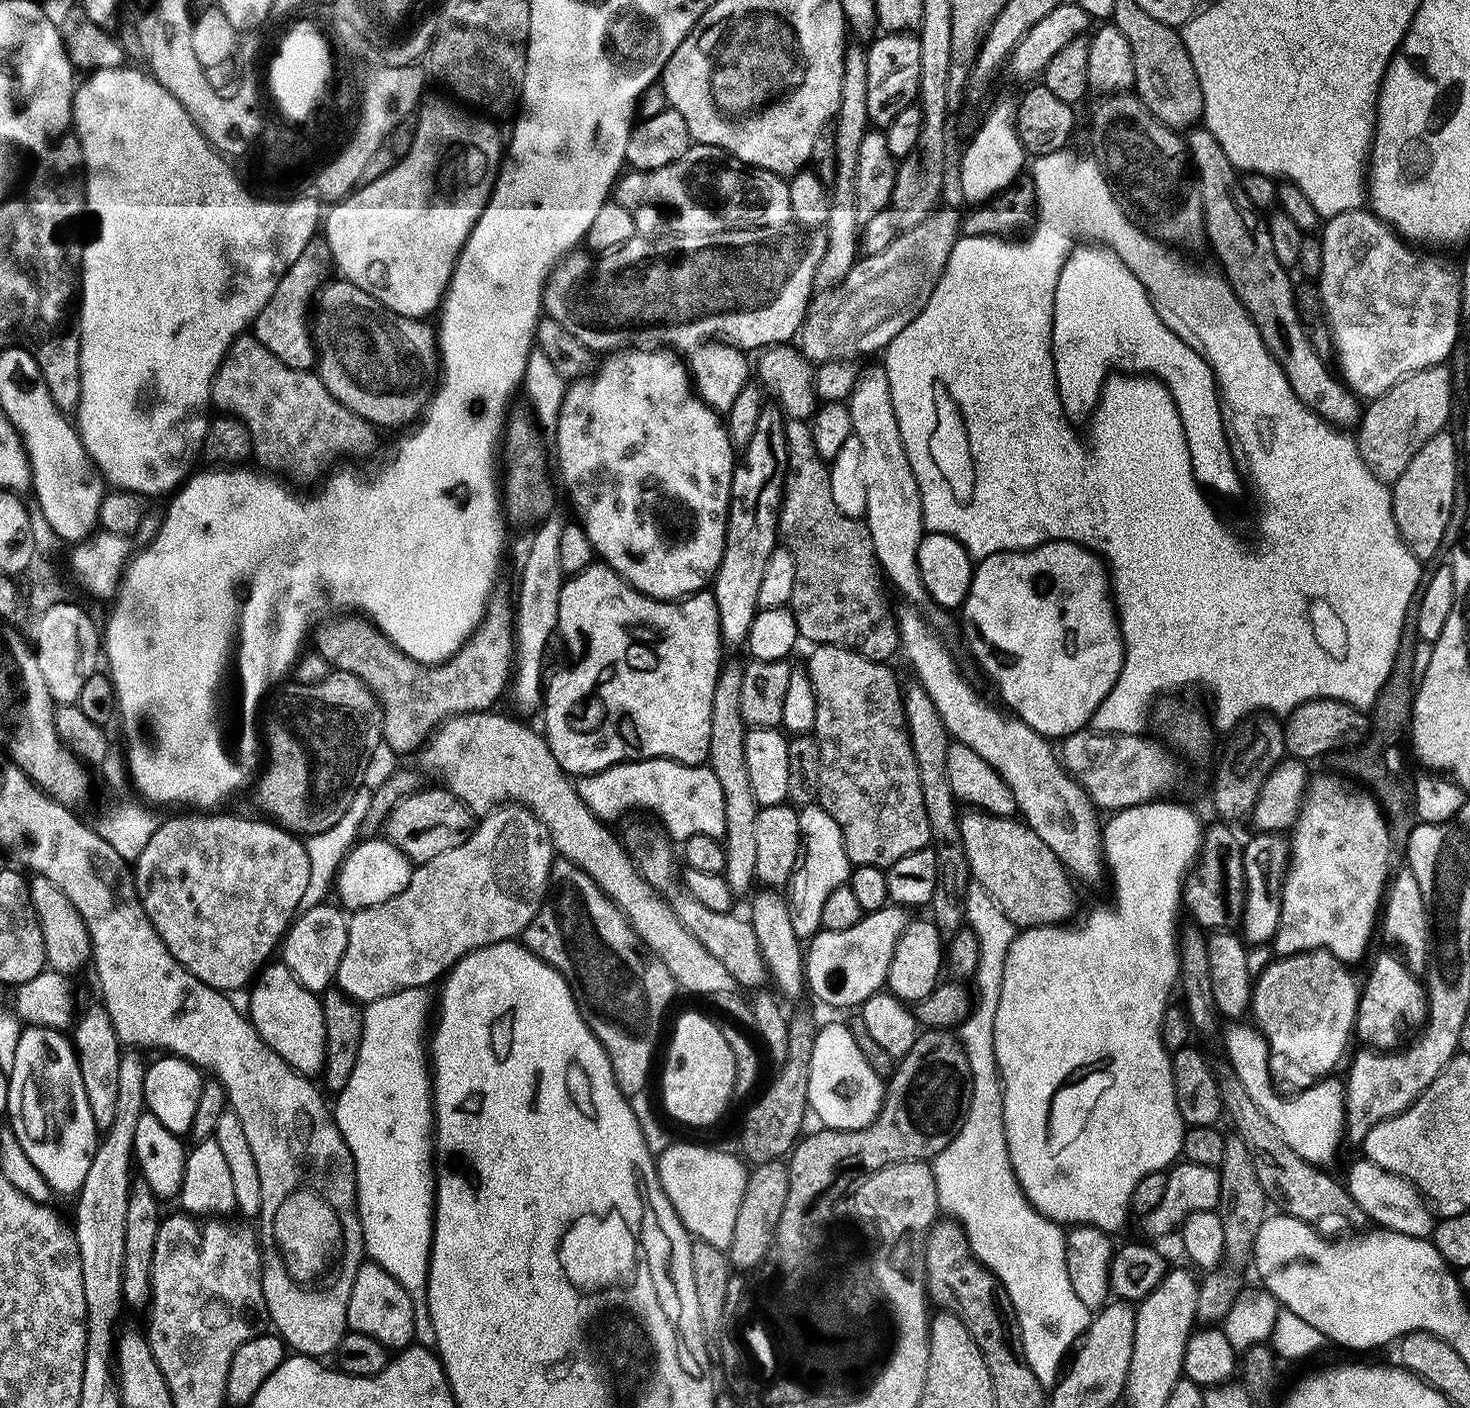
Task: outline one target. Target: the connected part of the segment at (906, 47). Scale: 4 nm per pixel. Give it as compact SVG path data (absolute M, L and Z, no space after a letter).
M889 32L877 35L872 45L867 45L868 86L866 106L869 121L876 126L887 126L902 114L902 110L913 107L920 95L922 74L922 46L919 35L912 32Z

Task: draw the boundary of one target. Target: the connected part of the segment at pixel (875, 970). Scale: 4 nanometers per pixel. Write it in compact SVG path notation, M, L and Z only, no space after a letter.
M887 907L869 916L868 913L861 915L850 930L821 930L807 941L802 971L806 988L818 999L836 1008L855 1009L885 987L892 955L906 923L903 907Z

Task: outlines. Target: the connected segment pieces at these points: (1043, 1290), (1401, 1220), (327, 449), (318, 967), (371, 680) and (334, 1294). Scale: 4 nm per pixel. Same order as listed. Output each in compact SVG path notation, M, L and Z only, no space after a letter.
M995 995L982 997L959 1025L960 1044L972 1071L972 1109L968 1111L960 1133L949 1142L946 1150L942 1150L934 1158L932 1168L937 1180L939 1207L949 1217L959 1221L968 1234L972 1253L998 1277L1004 1289L1008 1291L1008 1297L1016 1311L1026 1362L1030 1362L1030 1370L1034 1370L1034 1378L1038 1378L1042 1387L1051 1390L1062 1375L1062 1365L1070 1349L1088 1329L1090 1311L1082 1304L1070 1284L1066 1266L1068 1238L1065 1229L1024 1199L1020 1183L1012 1169L1004 1129L1004 1086L1000 1082L1000 1069L996 1066L994 1052L996 1001Z
M1357 1158L1348 1168L1348 1180L1346 1187L1350 1198L1358 1202L1358 1206L1364 1212L1373 1225L1389 1232L1406 1234L1419 1240L1431 1237L1434 1227L1434 1212L1429 1201L1420 1195L1420 1189L1411 1184L1406 1178L1394 1174L1390 1170L1382 1170L1374 1162L1363 1158Z
M245 334L237 338L228 348L228 353L224 356L224 361L220 364L220 369L216 371L216 377L212 383L212 404L220 407L221 413L235 416L236 419L242 421L250 430L252 435L252 456L255 463L261 469L271 470L276 474L285 474L289 472L292 476L301 476L304 480L312 480L323 477L337 463L335 462L339 456L352 456L355 452L368 452L376 444L377 429L369 424L367 420L363 420L358 414L354 414L346 406L342 406L342 402L338 402L338 398L334 398L334 394L330 394L330 390L326 390L326 386L320 381L319 375L315 371L309 370L303 372L297 368L286 366L286 362L282 362L278 358L274 358L274 354L270 354L270 350L266 350L266 346L262 346L262 342L258 342L255 335Z
M333 904L305 907L293 919L282 941L282 962L292 971L294 978L303 988L317 994L333 987L336 971L342 962L342 954L346 954L349 917L343 907Z
M493 595L488 601L488 610L472 632L472 637L457 650L455 656L451 656L443 664L419 664L414 658L394 647L367 618L325 619L319 625L320 633L316 636L314 648L333 669L354 674L362 678L366 686L370 686L384 711L383 743L387 746L389 744L396 752L415 753L444 721L467 712L489 711L495 705L492 703L509 687L510 677L514 672L514 604L511 599L507 600L500 595Z
M355 1206L348 1208L350 1220L344 1224L344 1251L340 1253L338 1273L340 1277L325 1292L311 1292L311 1287L297 1284L288 1268L279 1259L263 1261L264 1297L267 1300L269 1321L293 1353L313 1358L324 1358L327 1352L335 1353L348 1328L348 1303L354 1286L354 1274L365 1263L362 1222Z

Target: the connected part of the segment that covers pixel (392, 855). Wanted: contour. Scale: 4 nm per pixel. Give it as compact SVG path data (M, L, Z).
M361 839L341 861L334 877L334 891L340 895L339 903L345 909L360 912L363 908L385 904L390 898L397 896L410 882L413 867L412 861L391 840Z

